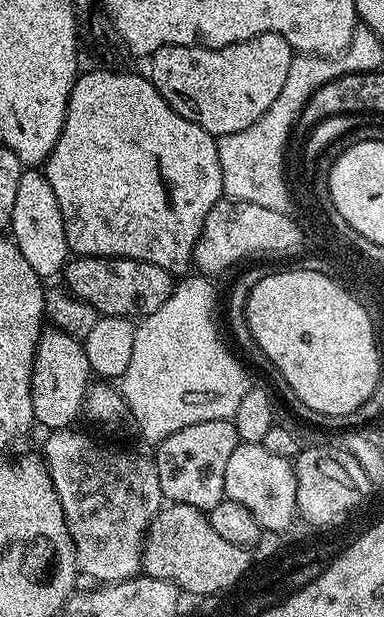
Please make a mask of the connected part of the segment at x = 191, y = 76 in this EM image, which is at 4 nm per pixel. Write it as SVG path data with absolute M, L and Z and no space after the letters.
M268 32L224 48L165 46L158 48L149 58L149 79L163 95L165 102L169 102L171 109L181 114L181 118L201 126L210 136L218 138L225 134L237 134L238 131L253 126L253 122L257 122L261 114L273 106L277 94L281 94L281 86L285 86L292 55L293 49L281 34Z

